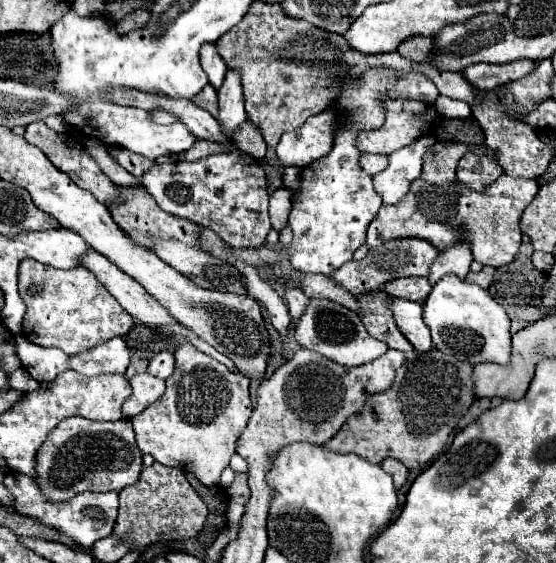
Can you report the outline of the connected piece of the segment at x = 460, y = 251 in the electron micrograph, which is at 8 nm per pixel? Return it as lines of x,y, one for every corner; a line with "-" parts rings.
460,240
458,246
450,246
446,248
438,258
436,262
432,264
430,268
430,284
436,284
444,274
456,274
460,278
466,278
468,270
470,270
470,264
472,264
472,252
470,252
470,246
466,240

